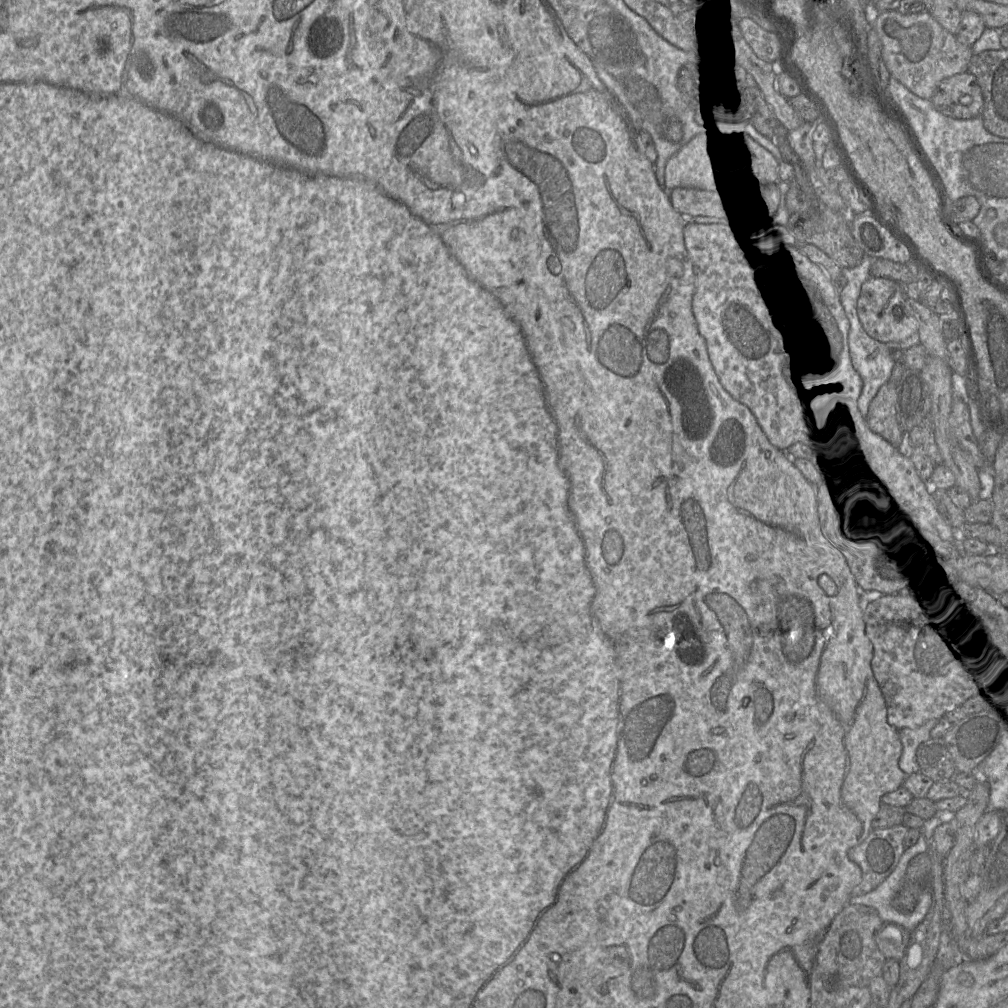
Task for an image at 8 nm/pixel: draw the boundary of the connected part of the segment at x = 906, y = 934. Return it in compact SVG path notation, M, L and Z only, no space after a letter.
M883 922L877 930L875 941L878 949L886 959L900 961L907 949L910 940L910 932L894 922Z

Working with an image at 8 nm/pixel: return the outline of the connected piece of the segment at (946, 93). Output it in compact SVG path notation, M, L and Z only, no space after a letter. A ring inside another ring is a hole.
M968 70L941 80L930 100L938 111L957 119L980 116L984 107L982 89Z

